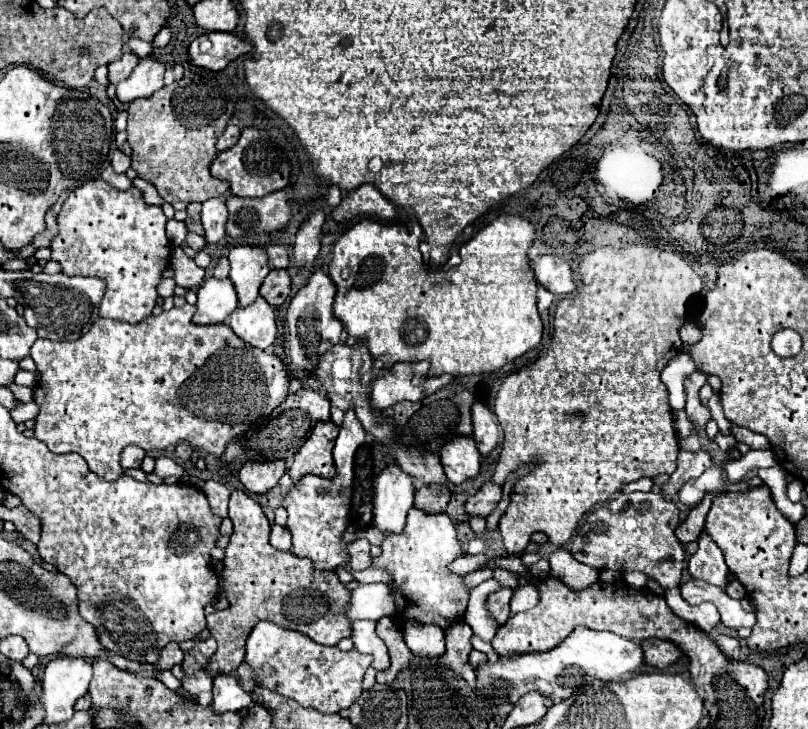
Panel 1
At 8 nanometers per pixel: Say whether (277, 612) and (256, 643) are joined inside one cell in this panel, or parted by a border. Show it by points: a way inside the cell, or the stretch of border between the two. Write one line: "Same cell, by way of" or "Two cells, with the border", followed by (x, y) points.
Two cells, with the border (244, 661), (247, 638), (251, 630), (259, 622), (273, 622), (273, 624), (278, 624), (281, 628), (296, 630), (309, 637)

